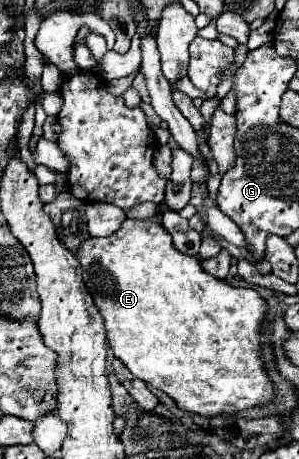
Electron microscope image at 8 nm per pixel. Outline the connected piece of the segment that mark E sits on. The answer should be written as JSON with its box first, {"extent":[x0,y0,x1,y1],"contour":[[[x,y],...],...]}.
{"extent":[75,217,273,417],"contour":[[[157,217],[143,219],[143,221],[141,219],[127,219],[119,227],[119,231],[115,231],[111,237],[105,237],[105,239],[89,237],[87,241],[83,241],[83,245],[79,245],[75,257],[81,263],[85,285],[89,289],[89,293],[93,295],[95,305],[97,305],[97,309],[101,311],[101,315],[105,319],[109,347],[113,349],[115,357],[135,377],[139,377],[141,381],[145,381],[145,383],[153,385],[155,389],[161,389],[163,393],[167,393],[181,409],[197,413],[197,415],[203,415],[203,417],[215,417],[215,415],[221,415],[221,413],[235,415],[235,413],[239,413],[243,409],[251,409],[255,405],[265,405],[265,403],[269,403],[273,399],[273,383],[267,379],[267,373],[265,373],[265,367],[263,367],[263,361],[261,361],[261,347],[259,347],[259,329],[261,329],[261,323],[263,323],[265,313],[267,313],[267,303],[259,297],[259,293],[255,289],[233,287],[227,281],[221,281],[221,279],[213,277],[213,275],[205,273],[201,269],[201,265],[199,265],[199,259],[179,253],[173,247],[173,241],[171,241],[169,233],[163,229],[163,225],[159,223]]]}

